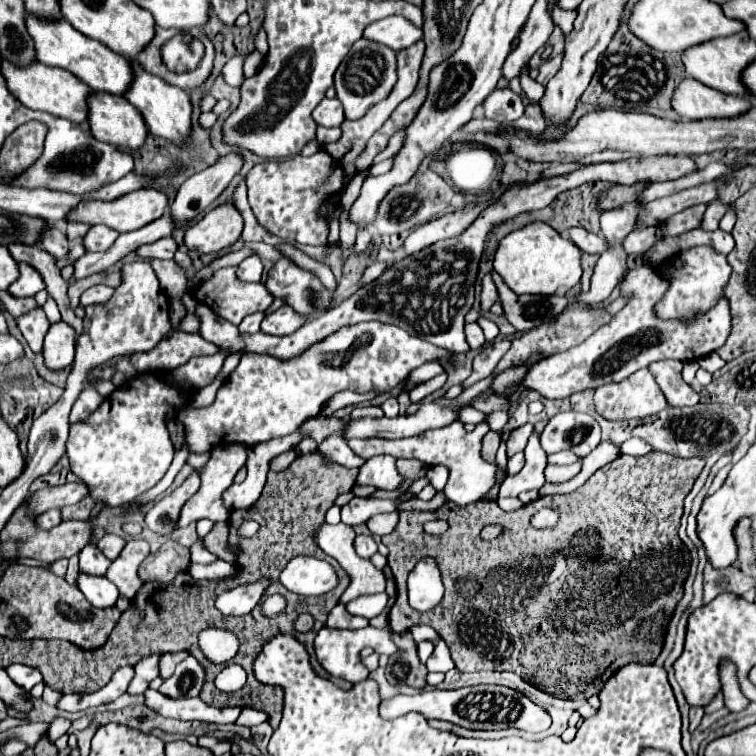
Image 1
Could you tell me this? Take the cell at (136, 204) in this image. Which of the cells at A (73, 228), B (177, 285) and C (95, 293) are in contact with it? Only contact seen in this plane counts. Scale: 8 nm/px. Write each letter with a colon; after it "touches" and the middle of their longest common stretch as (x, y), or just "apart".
A: touches (80, 221)
B: apart
C: apart

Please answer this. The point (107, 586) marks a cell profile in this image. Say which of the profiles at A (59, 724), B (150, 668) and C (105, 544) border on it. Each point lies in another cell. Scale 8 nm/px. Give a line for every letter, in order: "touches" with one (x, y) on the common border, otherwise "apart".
A: apart
B: apart
C: apart

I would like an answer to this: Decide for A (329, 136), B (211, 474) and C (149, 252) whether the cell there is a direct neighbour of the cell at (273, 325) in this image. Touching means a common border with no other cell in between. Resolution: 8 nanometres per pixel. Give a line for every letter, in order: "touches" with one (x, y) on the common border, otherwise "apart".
A: apart
B: apart
C: apart

